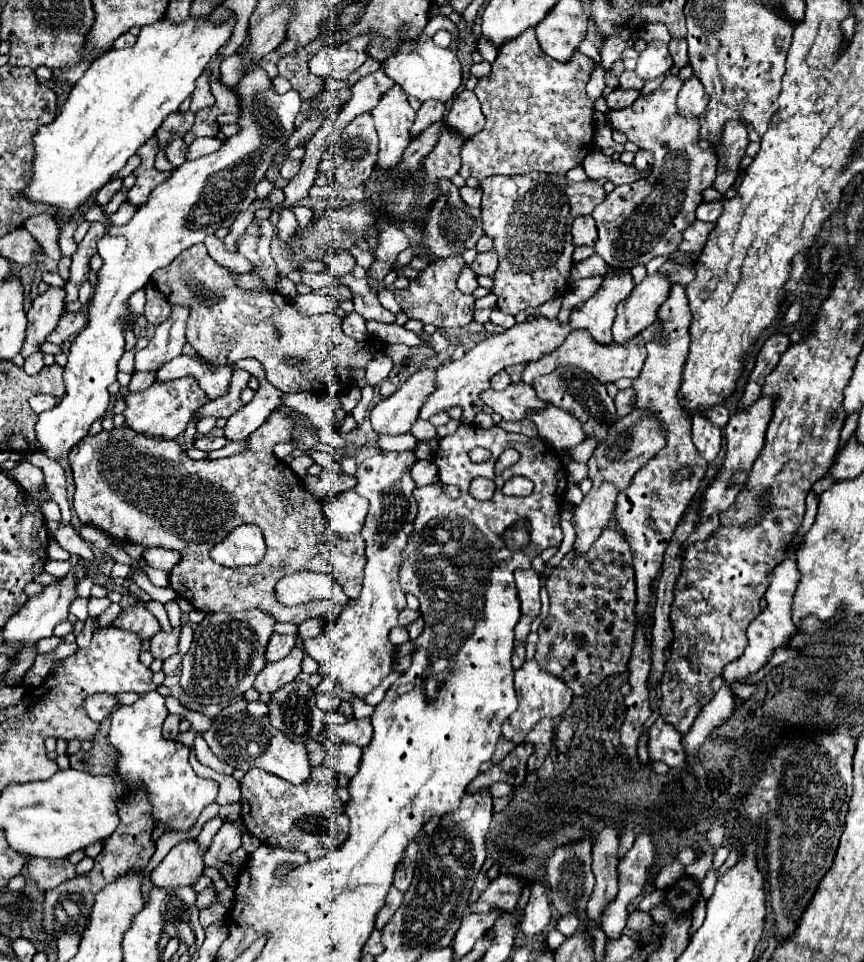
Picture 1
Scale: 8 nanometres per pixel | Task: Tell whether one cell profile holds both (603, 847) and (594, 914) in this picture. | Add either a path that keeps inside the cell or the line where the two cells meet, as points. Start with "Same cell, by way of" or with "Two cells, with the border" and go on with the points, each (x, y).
Same cell, by way of (600, 881)

